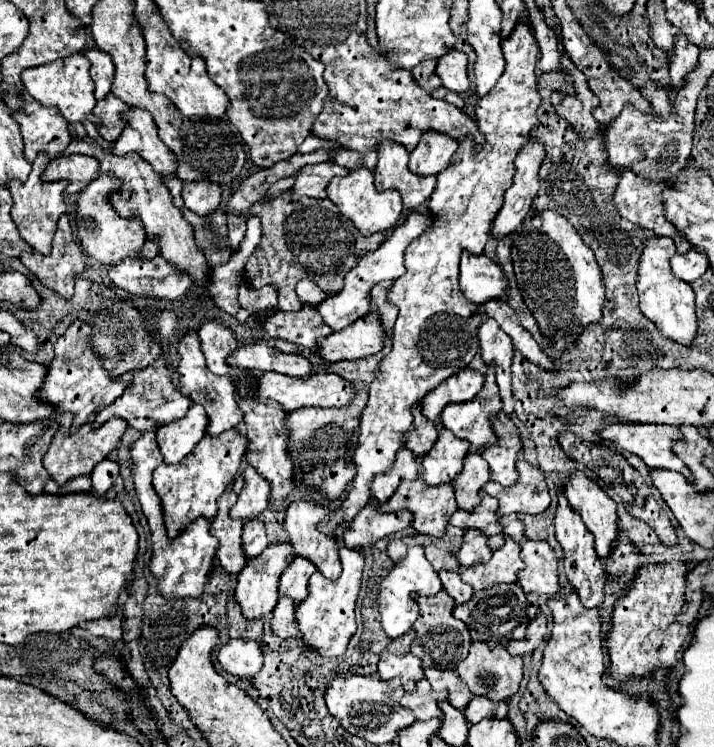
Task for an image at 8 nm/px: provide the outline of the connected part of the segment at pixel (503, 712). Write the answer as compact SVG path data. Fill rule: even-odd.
M473 696L473 702L469 702L463 714L471 724L477 724L481 718L507 718L507 712L507 702L493 702L489 698Z

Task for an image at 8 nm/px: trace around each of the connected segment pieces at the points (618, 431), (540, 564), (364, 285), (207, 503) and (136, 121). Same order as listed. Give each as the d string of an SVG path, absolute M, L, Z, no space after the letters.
M609 424L605 430L599 432L599 436L603 440L611 440L615 446L637 454L649 468L665 468L665 470L675 470L681 472L689 482L693 480L689 468L685 466L683 460L679 460L673 452L671 452L671 444L673 440L681 438L679 428L677 426L665 426L665 424Z
M525 540L521 548L525 568L517 574L525 594L555 594L557 582L557 556L547 542Z
M409 212L407 218L401 222L401 226L397 226L391 232L391 238L387 238L379 250L371 250L367 252L359 264L345 276L345 288L323 300L321 304L317 304L317 312L321 314L323 322L333 328L335 332L349 326L351 322L355 322L357 318L361 318L363 314L371 312L371 288L383 280L397 280L403 274L403 252L407 248L407 244L417 238L423 230L427 230L429 226L433 226L433 214L431 212Z
M237 428L225 430L225 434L219 434L217 438L205 436L191 454L187 454L177 466L161 464L153 470L153 488L157 490L163 512L165 512L165 524L167 532L173 538L179 534L185 526L189 526L195 518L205 516L213 518L217 514L217 498L225 492L225 488L235 478L241 458L245 456L249 446L249 438L243 436Z
M129 108L125 118L127 126L115 140L113 154L123 156L127 152L137 152L163 178L175 174L177 172L175 154L161 142L153 116L141 108Z

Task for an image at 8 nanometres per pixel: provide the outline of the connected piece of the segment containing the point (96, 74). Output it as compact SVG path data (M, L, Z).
M91 48L91 50L85 50L83 52L89 62L91 62L91 78L95 82L95 98L101 100L109 94L111 90L111 80L113 80L113 74L115 74L115 66L109 58L109 54L105 54L103 50L99 48Z

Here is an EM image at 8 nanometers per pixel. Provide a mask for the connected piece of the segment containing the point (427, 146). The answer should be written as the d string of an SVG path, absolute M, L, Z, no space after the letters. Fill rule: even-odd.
M429 130L429 134L423 134L417 148L411 152L409 168L415 174L437 176L449 166L449 160L455 154L455 150L457 150L455 138L445 138L445 134Z

